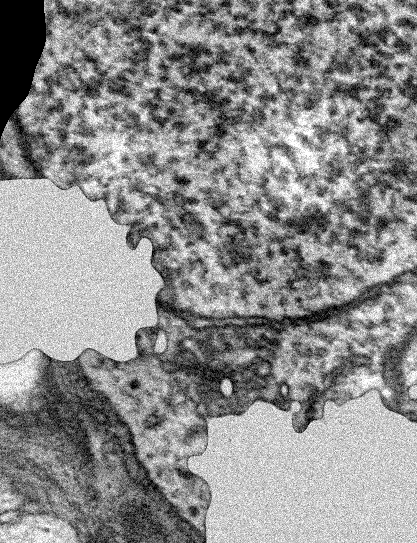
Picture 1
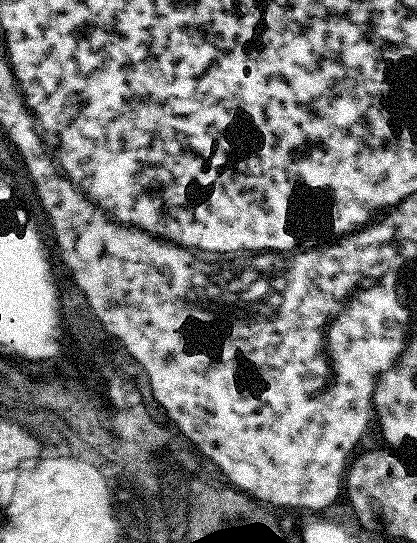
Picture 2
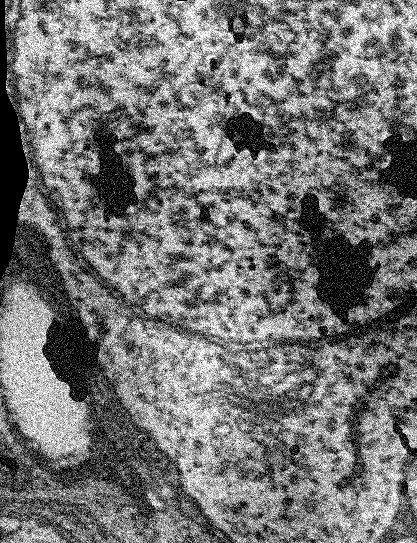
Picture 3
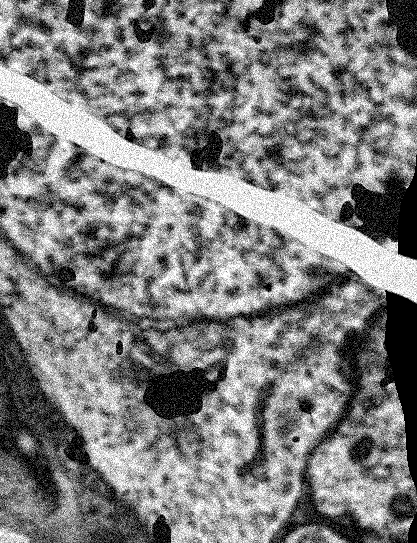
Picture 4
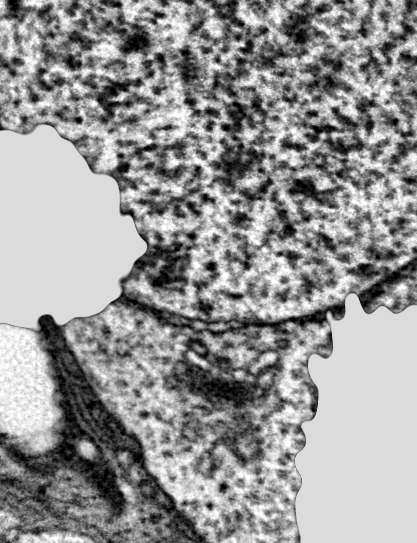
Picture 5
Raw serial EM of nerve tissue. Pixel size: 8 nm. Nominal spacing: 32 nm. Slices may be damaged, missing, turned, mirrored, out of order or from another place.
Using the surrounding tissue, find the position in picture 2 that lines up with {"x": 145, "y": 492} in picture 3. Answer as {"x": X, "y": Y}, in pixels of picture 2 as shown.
{"x": 114, "y": 400}

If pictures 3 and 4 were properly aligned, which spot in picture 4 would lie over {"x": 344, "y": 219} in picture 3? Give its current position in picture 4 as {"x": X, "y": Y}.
{"x": 280, "y": 167}

